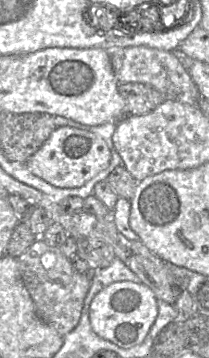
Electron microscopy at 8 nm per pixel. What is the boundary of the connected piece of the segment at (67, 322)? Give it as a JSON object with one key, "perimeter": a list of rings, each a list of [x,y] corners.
{"perimeter":[[[39,238],[17,258],[17,262],[21,278],[39,318],[61,336],[73,331],[79,324],[91,280],[86,275],[78,273],[71,260],[66,258],[58,248],[48,246]]]}

